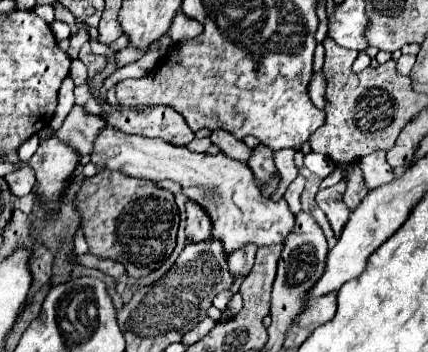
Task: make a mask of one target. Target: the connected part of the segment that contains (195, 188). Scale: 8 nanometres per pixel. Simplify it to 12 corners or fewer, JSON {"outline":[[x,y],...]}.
{"outline":[[105,129],[91,163],[181,183],[225,255],[283,243],[293,213],[251,169]]}

